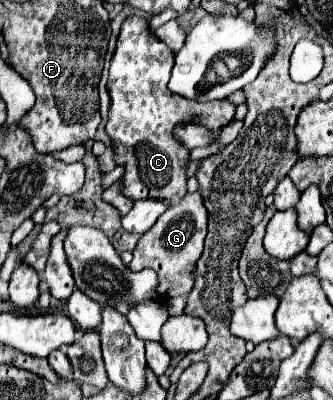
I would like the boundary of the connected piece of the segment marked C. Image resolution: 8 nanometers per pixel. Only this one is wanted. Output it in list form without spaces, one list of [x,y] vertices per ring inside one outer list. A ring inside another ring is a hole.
[[[128,16],[122,24],[116,52],[110,66],[108,92],[112,98],[110,118],[106,132],[114,142],[116,162],[126,166],[124,194],[132,200],[144,198],[166,198],[174,194],[186,194],[186,166],[188,148],[172,138],[176,124],[202,122],[210,130],[218,130],[228,124],[234,116],[236,106],[228,100],[214,102],[190,102],[168,90],[168,74],[174,64],[174,52],[158,40],[150,30],[148,22],[140,16]]]

